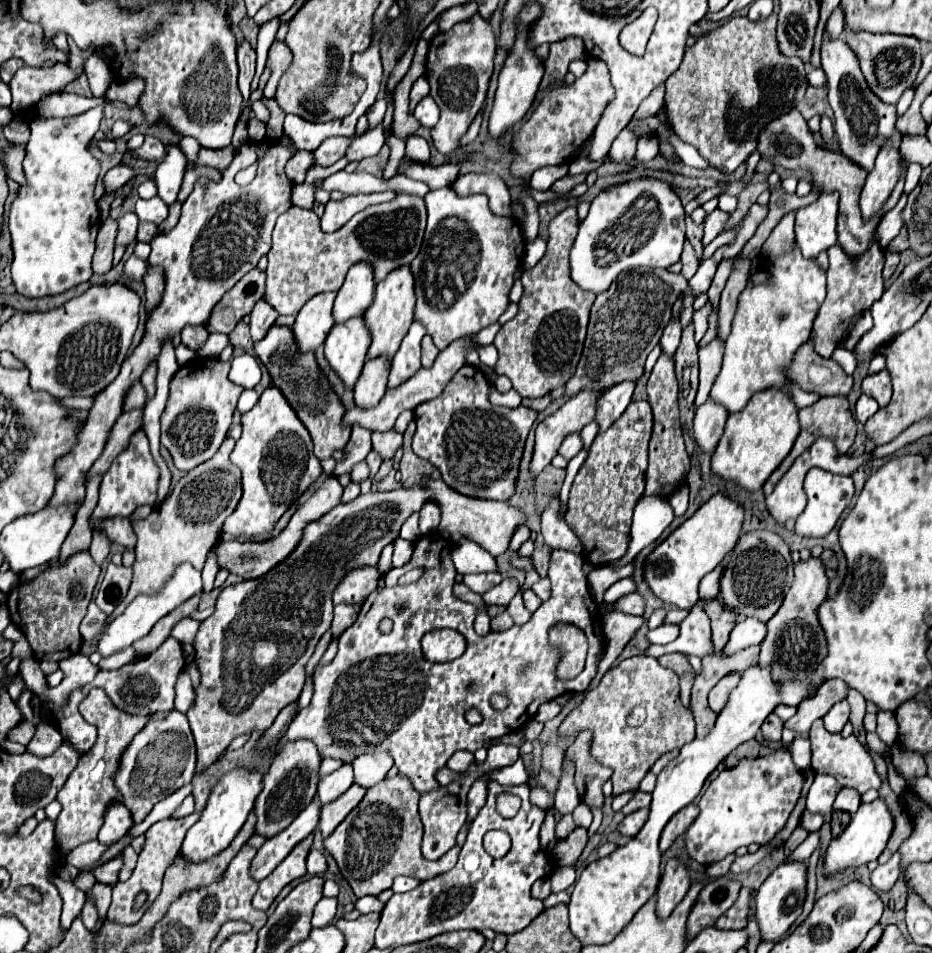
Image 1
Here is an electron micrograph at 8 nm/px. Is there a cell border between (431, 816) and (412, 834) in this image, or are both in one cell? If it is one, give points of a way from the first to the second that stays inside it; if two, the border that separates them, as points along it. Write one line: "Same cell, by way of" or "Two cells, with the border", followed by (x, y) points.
Two cells, with the border (421, 795), (419, 799), (419, 815), (423, 824), (422, 856), (426, 860), (436, 861), (456, 845)

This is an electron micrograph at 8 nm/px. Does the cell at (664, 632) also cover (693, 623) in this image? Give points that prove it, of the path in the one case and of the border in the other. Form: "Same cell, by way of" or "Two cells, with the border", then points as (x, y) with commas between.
Two cells, with the border (649, 645), (666, 645), (670, 642), (673, 642), (679, 636), (679, 625)

